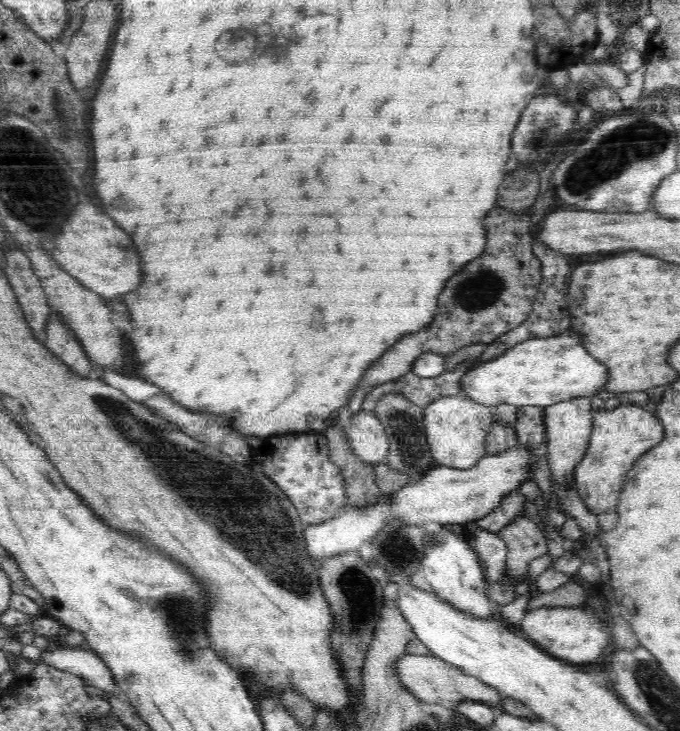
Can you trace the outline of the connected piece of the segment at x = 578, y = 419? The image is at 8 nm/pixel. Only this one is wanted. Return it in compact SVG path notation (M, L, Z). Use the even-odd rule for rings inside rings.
M578 397L543 407L546 446L544 451L548 458L551 478L556 483L572 488L573 474L577 464L582 462L592 432L592 397Z

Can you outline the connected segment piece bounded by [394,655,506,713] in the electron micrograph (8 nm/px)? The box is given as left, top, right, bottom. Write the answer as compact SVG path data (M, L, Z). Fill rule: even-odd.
M402 655L395 662L394 670L400 684L424 702L440 704L449 709L457 708L460 701L482 701L482 703L492 706L496 713L501 713L501 700L506 697L505 695L502 695L493 686L484 684L479 678L464 674L463 670L457 666L434 655Z

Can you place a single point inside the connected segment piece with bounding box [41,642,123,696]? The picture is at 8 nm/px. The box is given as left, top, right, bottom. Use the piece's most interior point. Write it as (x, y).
(84, 663)

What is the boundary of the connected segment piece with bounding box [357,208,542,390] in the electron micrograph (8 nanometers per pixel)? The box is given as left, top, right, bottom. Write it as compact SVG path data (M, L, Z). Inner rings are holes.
M494 208L486 216L486 244L484 254L476 260L472 260L468 266L464 266L454 278L446 280L442 294L438 296L438 308L428 328L402 336L390 350L386 350L378 362L374 362L358 382L358 390L394 381L411 370L413 362L422 354L435 353L446 357L454 350L460 350L469 344L490 345L504 334L510 333L514 328L521 326L528 315L532 312L534 300L538 292L538 286L542 280L541 264L533 251L533 235L531 227L533 222L529 211L506 210L505 208Z

